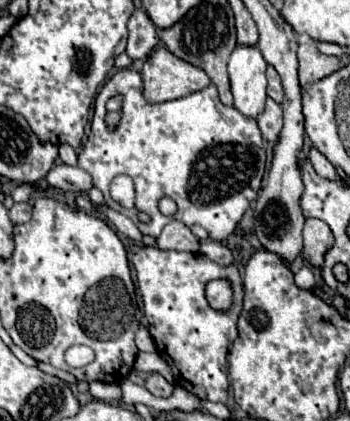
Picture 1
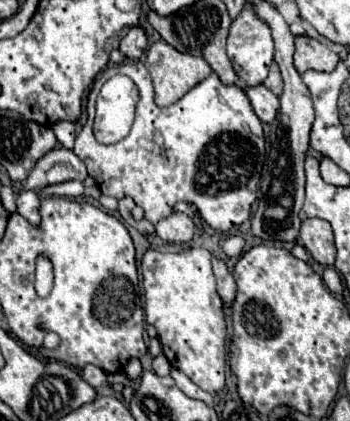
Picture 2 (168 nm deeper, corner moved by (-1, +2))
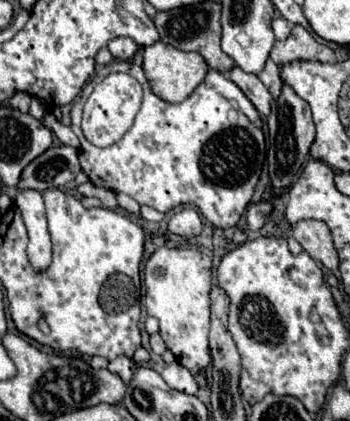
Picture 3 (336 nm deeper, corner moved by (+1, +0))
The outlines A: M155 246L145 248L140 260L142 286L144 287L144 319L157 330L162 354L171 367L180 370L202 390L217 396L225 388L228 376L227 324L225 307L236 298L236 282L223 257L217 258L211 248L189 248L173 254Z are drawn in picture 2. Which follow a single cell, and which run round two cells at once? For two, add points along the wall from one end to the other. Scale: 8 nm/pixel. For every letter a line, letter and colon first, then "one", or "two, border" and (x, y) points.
A: two, border (214, 255), (211, 258), (211, 268), (215, 279), (216, 291), (222, 299), (224, 307)

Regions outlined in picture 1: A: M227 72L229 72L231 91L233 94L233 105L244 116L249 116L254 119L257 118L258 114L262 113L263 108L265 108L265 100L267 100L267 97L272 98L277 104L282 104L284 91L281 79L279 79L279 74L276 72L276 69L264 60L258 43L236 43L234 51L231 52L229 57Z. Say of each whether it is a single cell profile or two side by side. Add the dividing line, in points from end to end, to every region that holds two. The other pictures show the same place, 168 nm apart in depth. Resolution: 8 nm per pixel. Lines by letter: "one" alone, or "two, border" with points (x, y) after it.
A: two, border (269, 65), (265, 69), (267, 96)

